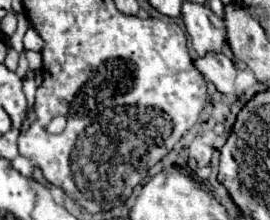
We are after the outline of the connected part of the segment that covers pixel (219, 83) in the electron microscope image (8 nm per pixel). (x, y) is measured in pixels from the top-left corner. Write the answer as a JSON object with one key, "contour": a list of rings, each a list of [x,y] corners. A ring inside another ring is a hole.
{"contour":[[[206,55],[194,61],[194,65],[198,67],[198,71],[208,77],[216,89],[232,99],[240,99],[244,97],[242,93],[236,91],[234,81],[236,81],[236,67],[232,63],[232,59],[228,59],[226,55]]]}

